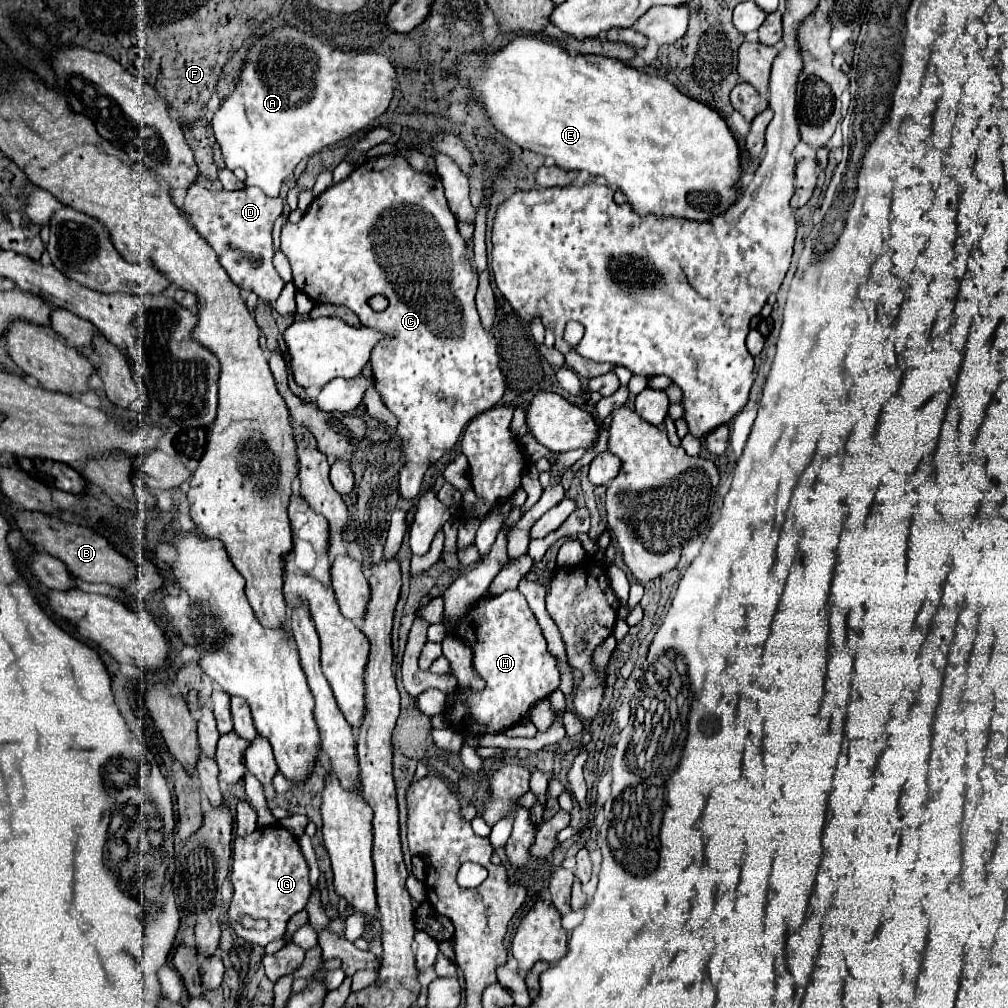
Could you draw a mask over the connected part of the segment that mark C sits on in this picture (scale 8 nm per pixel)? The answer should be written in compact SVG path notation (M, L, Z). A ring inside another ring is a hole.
M383 155L383 157L373 157L367 159L365 163L361 163L345 181L331 185L327 191L323 191L319 197L313 199L313 203L309 205L307 213L303 215L303 219L299 223L287 223L283 225L281 231L281 251L287 255L291 267L293 267L293 283L299 291L303 291L307 297L311 297L313 301L319 303L333 303L333 305L345 305L349 307L363 325L371 327L371 329L379 329L381 333L389 335L385 341L381 341L371 355L371 371L373 371L373 379L375 379L375 389L381 395L383 403L387 405L387 409L397 415L399 419L399 427L397 427L397 437L401 439L401 451L403 451L403 469L399 471L399 479L401 479L401 495L403 499L413 499L419 495L421 491L421 481L423 475L427 471L427 467L431 467L433 463L437 463L447 451L453 449L453 445L457 443L457 439L461 437L461 431L465 429L465 425L475 419L475 415L485 413L487 409L493 409L497 405L497 401L503 397L505 391L505 379L501 375L499 369L499 355L497 355L497 343L493 339L491 333L487 333L481 327L479 321L479 313L475 309L475 291L477 291L477 273L471 267L469 261L469 247L467 241L459 235L457 229L457 219L451 213L447 199L443 195L443 185L441 179L435 173L425 173L425 171L417 171L409 165L409 161L401 155ZM373 295L385 295L389 299L389 307L383 313L375 313L369 307L369 297Z

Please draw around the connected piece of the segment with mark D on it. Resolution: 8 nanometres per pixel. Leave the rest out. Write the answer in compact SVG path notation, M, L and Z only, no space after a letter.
M193 185L187 193L185 207L193 215L199 235L215 249L219 263L237 287L249 287L263 301L271 303L279 297L285 281L273 267L273 223L283 213L281 197L267 197L259 187L245 187L241 191L209 191Z

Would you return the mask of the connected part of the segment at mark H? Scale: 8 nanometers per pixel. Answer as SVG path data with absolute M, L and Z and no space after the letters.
M513 589L501 595L487 595L475 601L463 619L459 619L451 633L461 637L473 651L473 669L485 679L483 691L469 691L457 687L445 719L461 735L501 733L515 723L529 717L533 705L559 689L559 669L555 657L547 651L547 641L541 627L531 613L525 597Z

